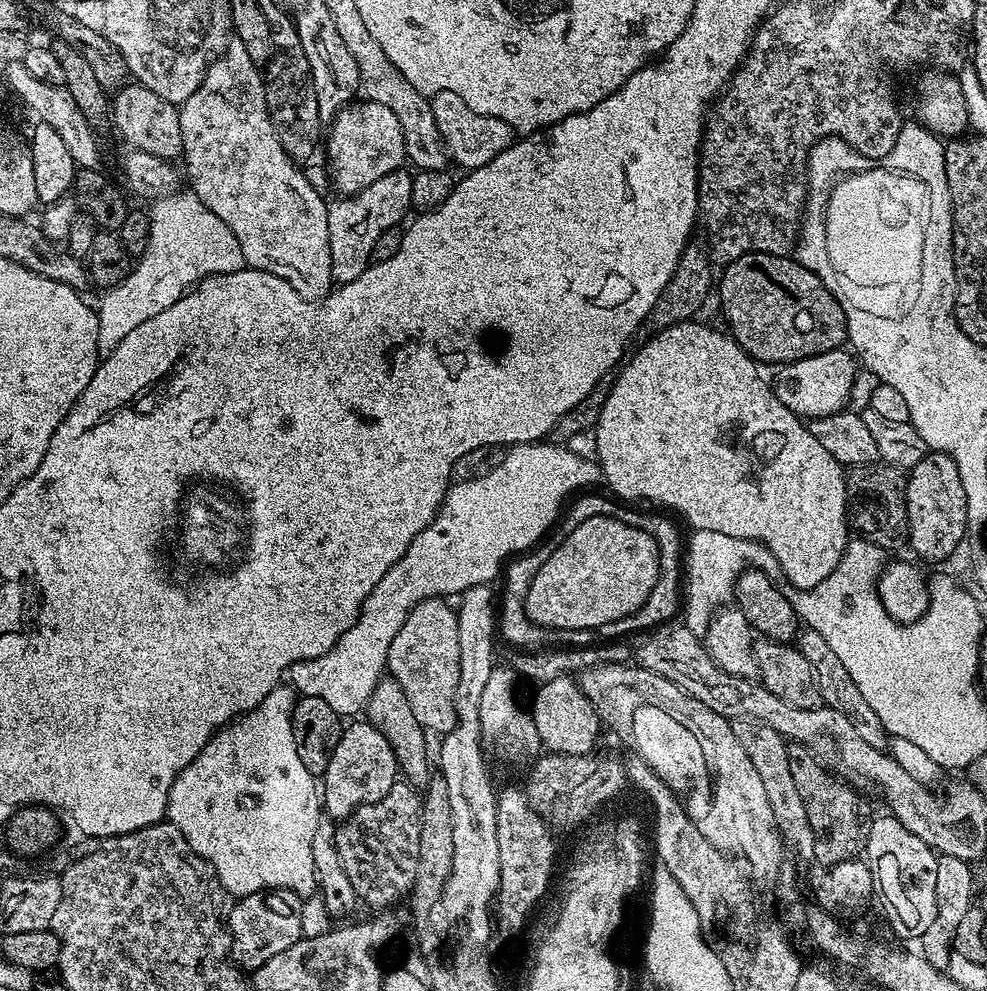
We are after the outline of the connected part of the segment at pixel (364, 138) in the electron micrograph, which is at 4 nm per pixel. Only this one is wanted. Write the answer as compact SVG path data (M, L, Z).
M360 98L344 105L333 118L330 131L332 133L326 136L328 176L337 193L353 196L370 186L370 182L378 182L378 178L397 171L405 163L402 126L398 126L398 117L387 106L382 106L382 102Z

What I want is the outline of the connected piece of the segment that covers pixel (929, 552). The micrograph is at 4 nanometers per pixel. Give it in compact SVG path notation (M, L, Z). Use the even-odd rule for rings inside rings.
M929 450L907 473L908 489L906 490L906 506L908 507L908 544L913 548L919 559L944 560L956 552L956 547L964 540L964 535L970 532L968 515L966 514L966 490L962 490L962 478L958 475L958 466L954 466L954 458L944 452Z

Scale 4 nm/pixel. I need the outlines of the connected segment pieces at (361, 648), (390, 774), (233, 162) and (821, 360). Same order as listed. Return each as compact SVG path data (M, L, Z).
M560 442L518 444L505 451L502 466L490 470L490 474L461 484L453 483L444 495L440 510L430 526L426 526L426 530L422 530L414 538L414 542L410 542L406 554L402 554L402 558L398 558L398 562L394 562L394 566L390 566L390 570L382 574L382 582L374 586L372 593L364 600L355 622L340 635L336 645L326 654L313 660L300 660L288 669L286 676L287 679L292 679L289 680L291 687L300 696L322 698L341 718L352 716L355 712L363 713L370 694L374 694L374 686L385 675L390 642L394 642L394 634L402 630L402 622L406 622L410 610L414 610L418 602L433 598L452 598L452 595L455 597L479 584L492 584L495 576L501 575L509 558L543 541L540 539L543 538L544 531L555 520L557 523L569 497L587 489L584 488L587 484L601 483L599 463L592 458L587 460L568 448L571 447Z
M371 722L343 729L322 775L322 808L333 821L347 820L358 806L378 802L398 782L398 763L391 742Z
M233 39L229 43L227 50L208 67L208 73L204 75L204 81L198 86L198 90L194 90L194 94L190 94L188 101L179 105L180 125L182 126L182 146L184 147L182 160L188 163L188 176L186 172L186 180L192 183L189 185L191 191L195 192L196 197L211 212L218 214L218 218L222 218L222 222L226 222L226 226L230 226L230 230L234 230L234 238L238 238L238 246L242 246L244 263L247 267L257 268L263 272L274 274L278 278L282 278L282 282L290 282L290 286L294 286L294 290L298 290L298 294L302 294L308 300L321 300L334 287L332 259L330 258L328 204L326 200L320 197L319 190L304 177L304 172L300 169L303 167L297 161L290 159L286 154L286 150L282 150L282 142L274 130L272 116L268 112L268 103L266 102L267 93L266 80L262 75L261 69L254 62L250 62L250 54L246 54L246 46L242 46L240 40Z
M835 348L829 352L819 352L816 356L807 356L801 360L791 360L788 364L775 369L774 391L778 402L801 418L825 416L839 412L845 407L848 395L852 392L852 383L856 380L858 360L851 351Z

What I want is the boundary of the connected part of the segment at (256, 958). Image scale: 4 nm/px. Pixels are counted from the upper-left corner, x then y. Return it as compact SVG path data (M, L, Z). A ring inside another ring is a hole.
M268 888L264 892L239 897L228 913L228 929L232 932L232 959L241 969L251 970L262 966L262 962L270 962L274 954L290 950L290 946L303 937L303 906L302 897L285 888Z

